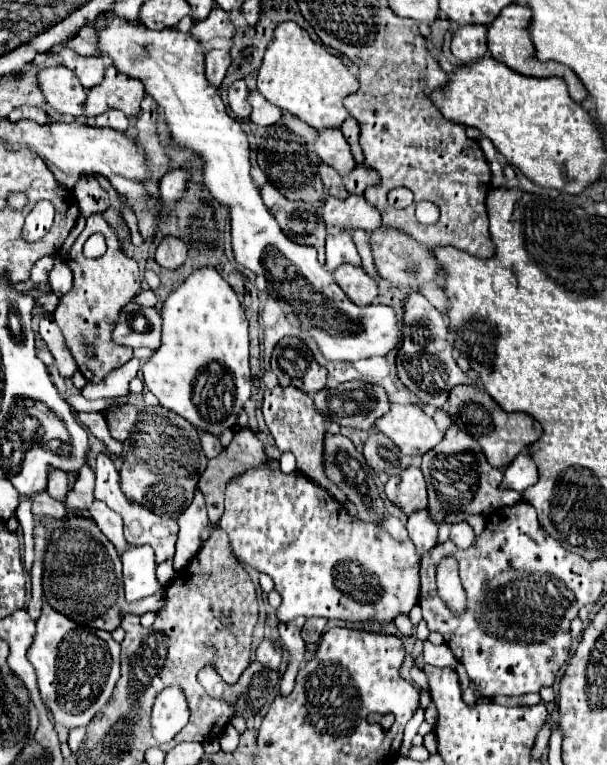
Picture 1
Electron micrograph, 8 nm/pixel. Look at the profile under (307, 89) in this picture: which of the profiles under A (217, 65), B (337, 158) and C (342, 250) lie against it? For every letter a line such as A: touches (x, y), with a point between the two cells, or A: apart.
A: apart
B: touches (329, 127)
C: apart

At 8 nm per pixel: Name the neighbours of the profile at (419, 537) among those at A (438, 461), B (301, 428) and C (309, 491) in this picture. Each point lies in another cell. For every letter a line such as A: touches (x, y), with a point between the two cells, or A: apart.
A: touches (431, 517)
B: apart
C: touches (414, 547)

